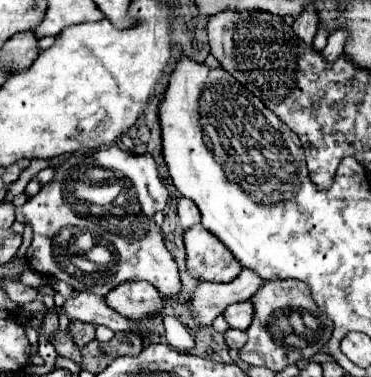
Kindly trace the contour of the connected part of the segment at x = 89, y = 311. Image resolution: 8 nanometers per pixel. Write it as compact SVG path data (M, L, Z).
M75 292L67 302L61 306L61 312L71 320L71 322L89 322L89 324L103 324L111 328L113 332L119 330L131 330L139 332L135 324L129 322L129 318L113 312L101 296L89 294L89 292Z

